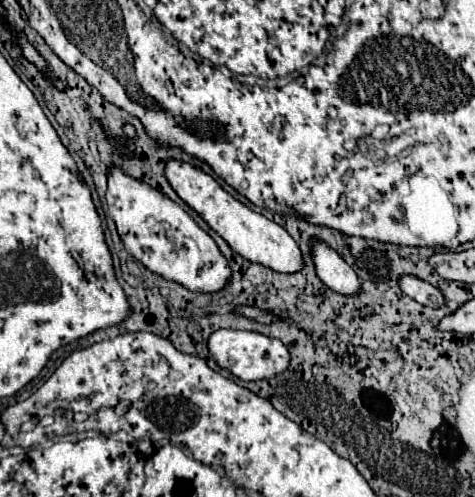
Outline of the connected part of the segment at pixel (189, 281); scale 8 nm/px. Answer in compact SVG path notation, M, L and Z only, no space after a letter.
M111 169L107 207L125 249L153 273L195 293L217 293L229 285L231 267L217 243L175 201L161 195L157 189Z

